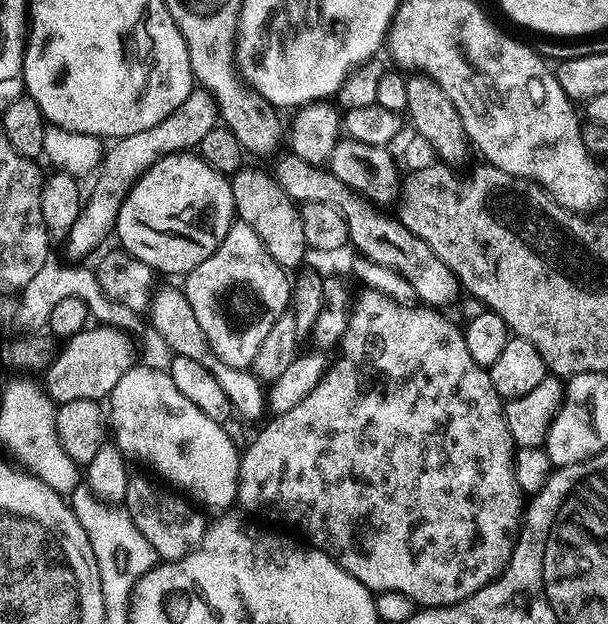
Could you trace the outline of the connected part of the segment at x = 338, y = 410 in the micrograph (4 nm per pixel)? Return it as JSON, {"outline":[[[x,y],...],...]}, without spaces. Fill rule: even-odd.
{"outline":[[[364,288],[361,291],[351,303],[348,327],[338,342],[340,355],[336,363],[325,369],[320,383],[312,389],[310,396],[306,396],[306,400],[294,404],[290,412],[275,415],[271,419],[273,422],[265,421],[259,427],[260,435],[248,447],[243,447],[236,496],[239,505],[244,505],[250,513],[261,514],[272,522],[301,530],[315,549],[330,555],[370,592],[402,592],[402,596],[410,596],[410,600],[414,600],[420,608],[453,606],[504,573],[522,525],[526,498],[521,494],[516,479],[517,447],[504,419],[504,402],[494,388],[491,373],[479,366],[466,349],[463,329],[459,325],[456,327],[450,319],[443,318],[439,309],[396,302],[378,290]]]}

